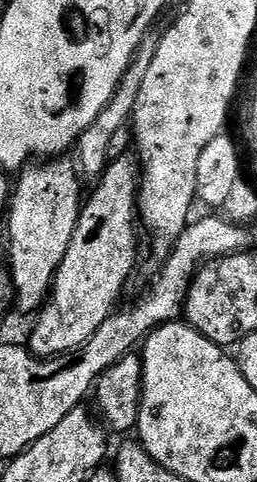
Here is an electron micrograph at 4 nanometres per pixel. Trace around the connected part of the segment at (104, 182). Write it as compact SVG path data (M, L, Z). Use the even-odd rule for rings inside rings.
M127 153L120 158L110 161L105 171L101 174L97 186L93 190L93 195L84 199L81 207L81 215L77 221L75 228L75 236L71 236L71 248L67 248L67 256L63 256L63 264L59 264L59 272L55 272L55 280L53 281L53 290L45 299L45 305L41 307L36 315L37 323L33 326L33 331L29 334L29 342L27 348L36 358L56 358L58 354L69 354L73 350L79 349L83 344L87 344L87 340L91 340L91 336L95 336L99 332L101 325L114 313L117 301L121 298L121 293L125 290L125 285L129 282L129 277L133 274L133 269L137 266L137 230L139 231L139 162L132 153Z

